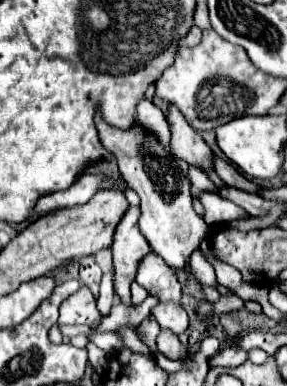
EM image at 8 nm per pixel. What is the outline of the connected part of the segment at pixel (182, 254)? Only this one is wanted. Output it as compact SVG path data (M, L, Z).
M98 115L96 125L102 145L106 145L106 149L110 149L114 157L118 157L120 175L140 197L140 233L150 243L152 251L158 253L170 269L188 269L188 259L204 239L208 225L192 209L190 183L182 173L182 165L178 165L178 161L174 161L172 157L166 157L166 151L158 145L158 141L154 141L152 137L142 137L136 125L132 131L120 131L108 127L106 121L102 121Z

